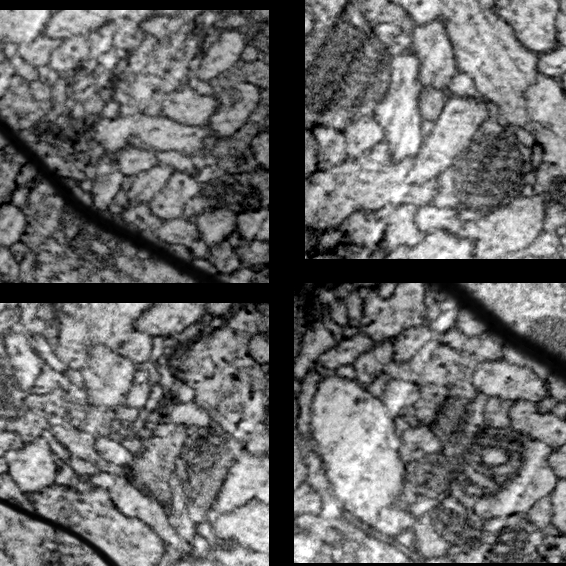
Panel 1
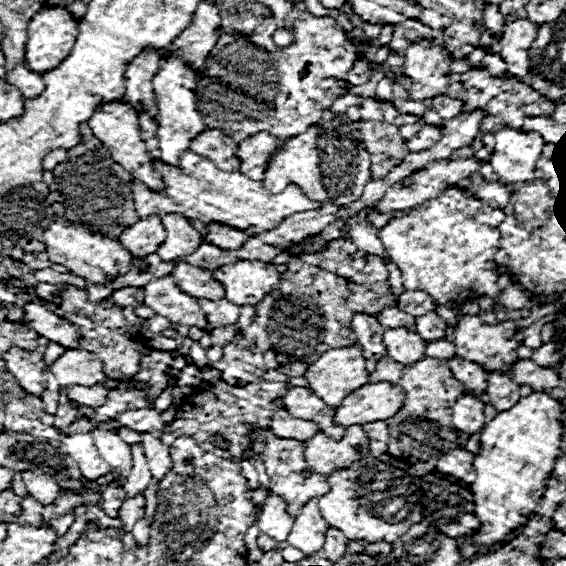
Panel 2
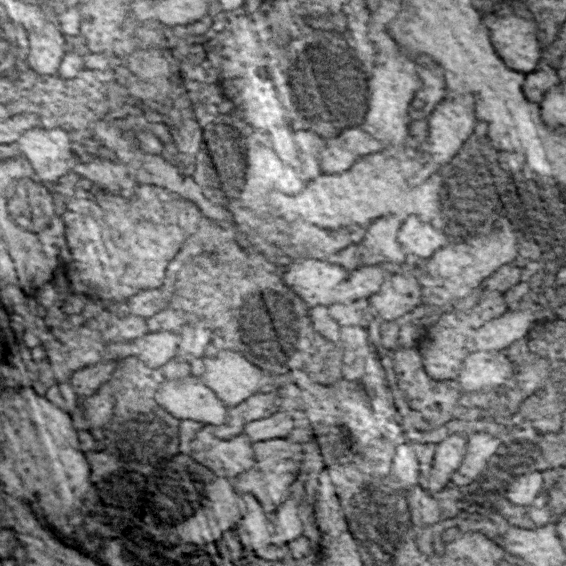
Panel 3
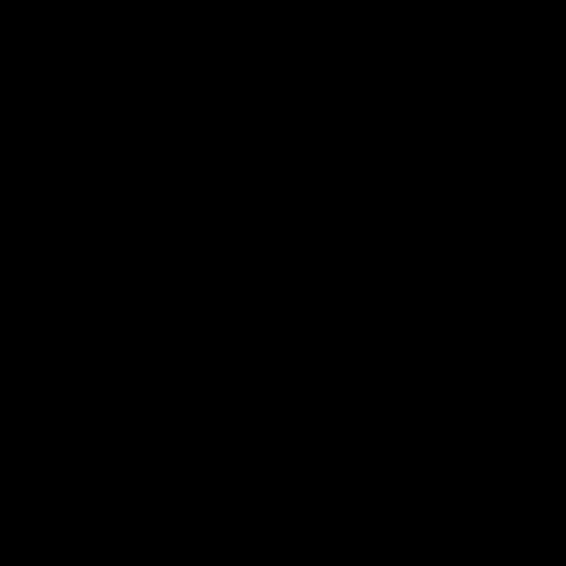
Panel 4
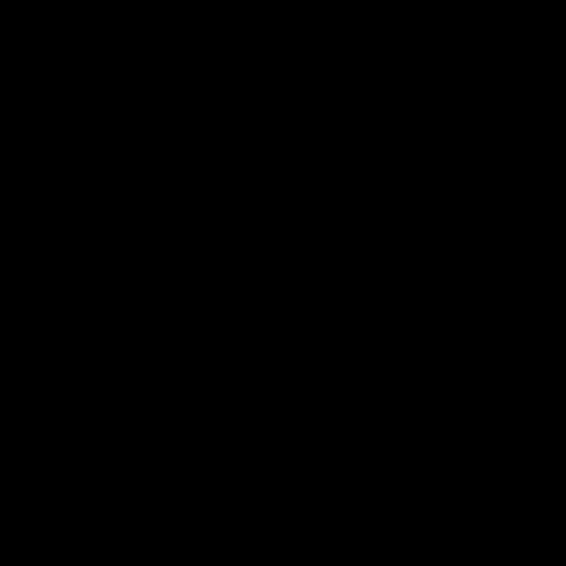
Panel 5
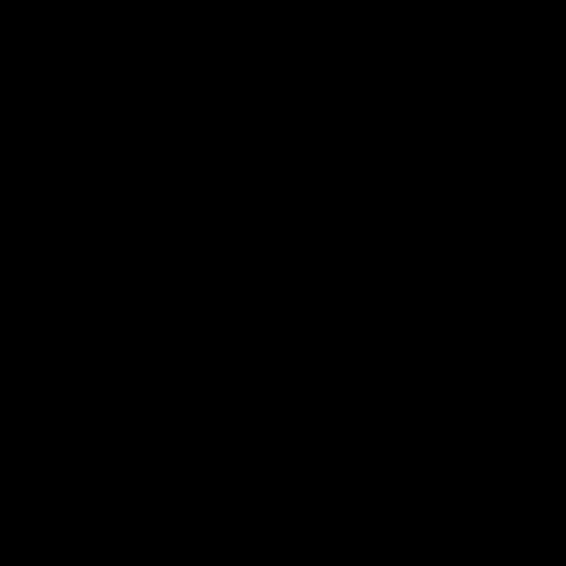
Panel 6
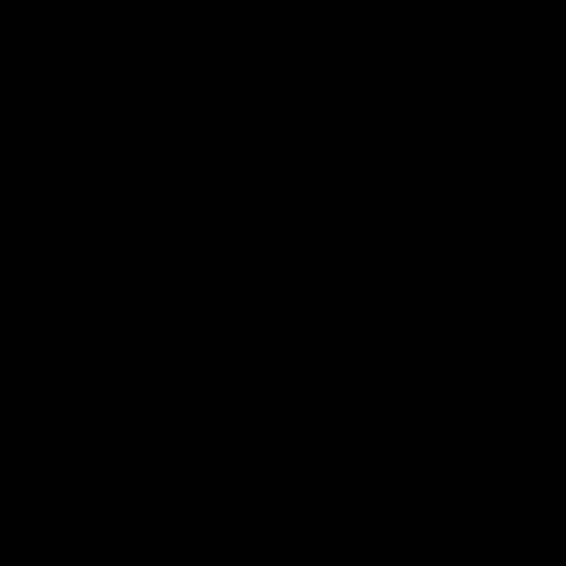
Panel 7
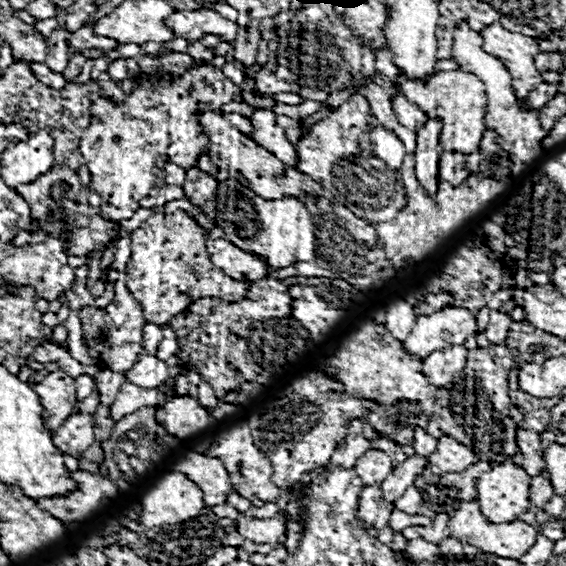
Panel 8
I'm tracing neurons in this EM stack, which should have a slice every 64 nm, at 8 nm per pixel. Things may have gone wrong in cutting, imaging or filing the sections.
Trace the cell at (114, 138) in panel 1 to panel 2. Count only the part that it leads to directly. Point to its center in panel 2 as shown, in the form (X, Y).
(96, 396)

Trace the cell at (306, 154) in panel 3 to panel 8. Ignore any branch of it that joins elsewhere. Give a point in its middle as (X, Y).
(269, 136)

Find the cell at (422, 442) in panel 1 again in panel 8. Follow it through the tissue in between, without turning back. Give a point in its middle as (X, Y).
(96, 494)

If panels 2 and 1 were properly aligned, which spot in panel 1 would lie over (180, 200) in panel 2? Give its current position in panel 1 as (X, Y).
(396, 190)

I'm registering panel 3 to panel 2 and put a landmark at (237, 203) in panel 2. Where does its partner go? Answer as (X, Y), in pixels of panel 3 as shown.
(328, 203)

